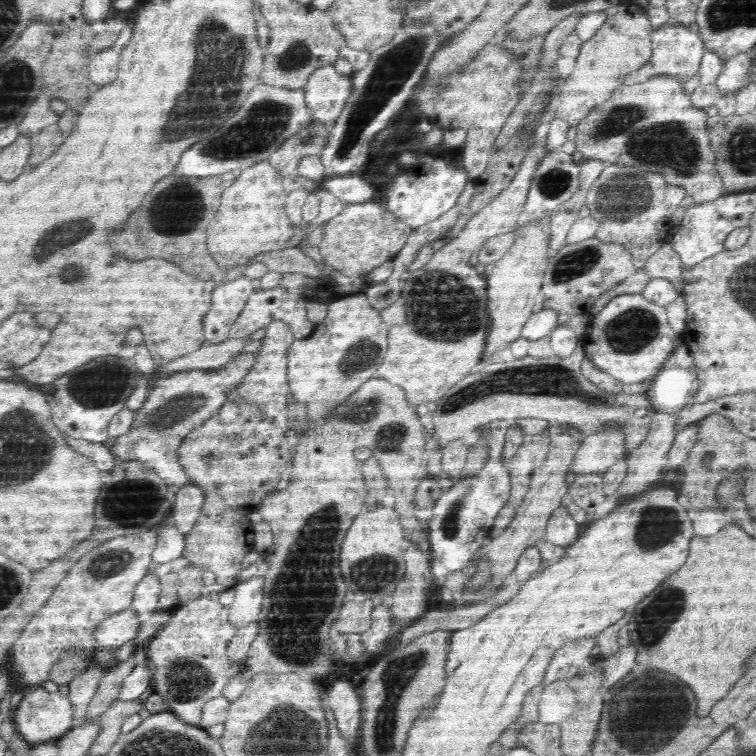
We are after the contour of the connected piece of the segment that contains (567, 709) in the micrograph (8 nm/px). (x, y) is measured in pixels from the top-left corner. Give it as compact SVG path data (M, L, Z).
M552 682L550 686L546 686L546 690L542 692L542 700L540 700L540 722L544 724L556 725L556 722L566 720L568 716L575 711L576 694L568 688L568 684L564 682Z

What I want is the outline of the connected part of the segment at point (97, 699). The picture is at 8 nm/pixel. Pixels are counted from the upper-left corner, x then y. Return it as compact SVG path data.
M135 648L136 652L126 652L120 662L110 667L101 678L97 686L97 696L94 696L89 702L85 718L94 720L98 718L102 712L106 712L110 708L110 704L114 702L119 694L123 680L132 672L132 669L138 665L148 664L147 656L141 648Z

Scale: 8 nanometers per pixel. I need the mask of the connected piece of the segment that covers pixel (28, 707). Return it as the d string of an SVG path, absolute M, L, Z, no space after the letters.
M34 686L34 690L24 690L24 698L14 712L14 724L28 744L41 744L59 740L70 730L73 714L68 698Z

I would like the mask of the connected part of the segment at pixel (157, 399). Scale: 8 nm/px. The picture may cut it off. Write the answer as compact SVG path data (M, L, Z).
M255 354L234 356L235 360L228 362L224 369L180 371L154 380L147 400L134 416L132 428L124 436L116 438L114 444L108 444L113 454L124 461L140 460L144 467L152 468L170 486L170 492L176 492L180 486L188 484L190 480L178 462L180 442L208 417L218 414L218 410L228 402L226 393L235 389L244 374L252 368Z

